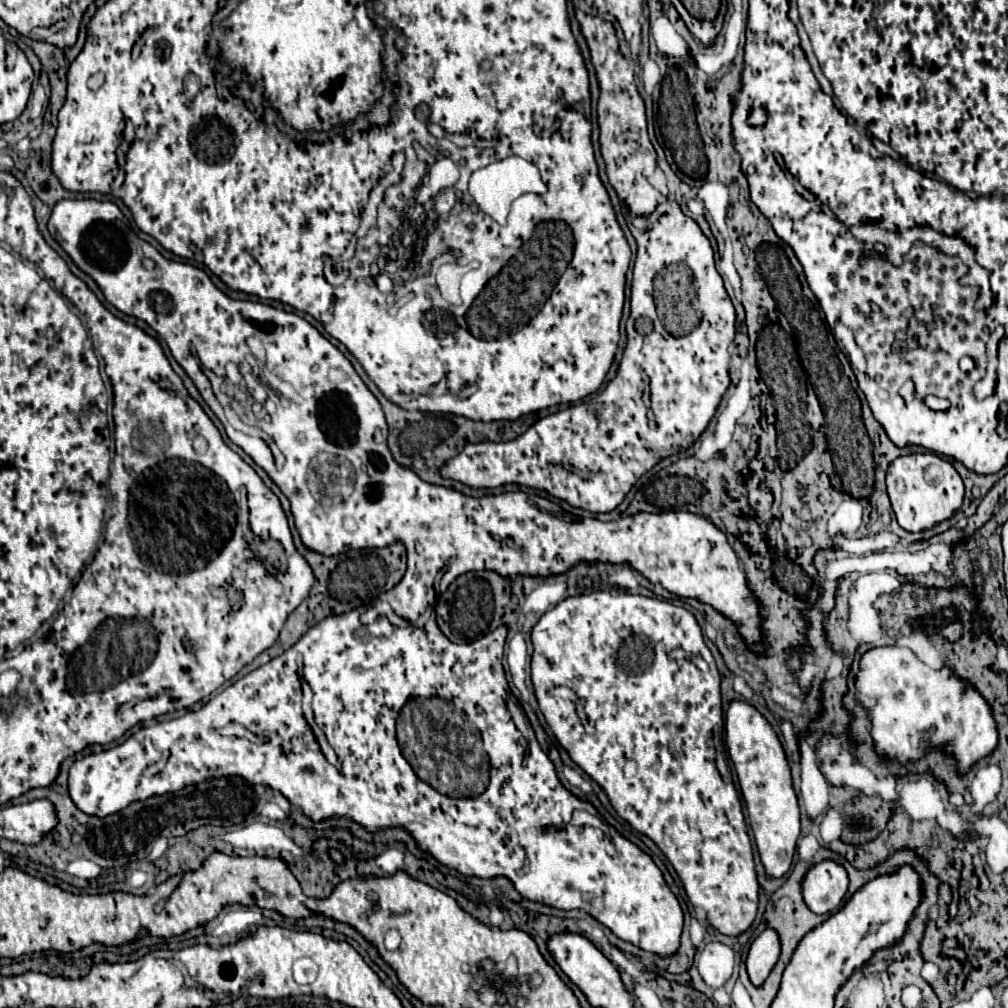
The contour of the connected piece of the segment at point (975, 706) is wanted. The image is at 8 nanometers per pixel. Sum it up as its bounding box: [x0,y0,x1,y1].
[857,648,997,774]

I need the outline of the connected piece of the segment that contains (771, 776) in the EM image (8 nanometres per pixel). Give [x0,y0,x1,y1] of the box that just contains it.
[725,702,801,878]

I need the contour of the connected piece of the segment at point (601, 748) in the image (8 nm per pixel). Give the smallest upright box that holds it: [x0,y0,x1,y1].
[531,592,759,936]

